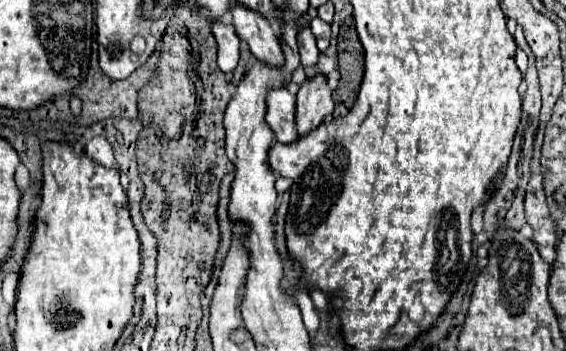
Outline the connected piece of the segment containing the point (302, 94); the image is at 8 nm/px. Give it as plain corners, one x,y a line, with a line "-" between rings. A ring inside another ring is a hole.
324,74
306,78
296,96
296,126
298,134
304,136
310,130
318,128
322,120
334,112
332,90

